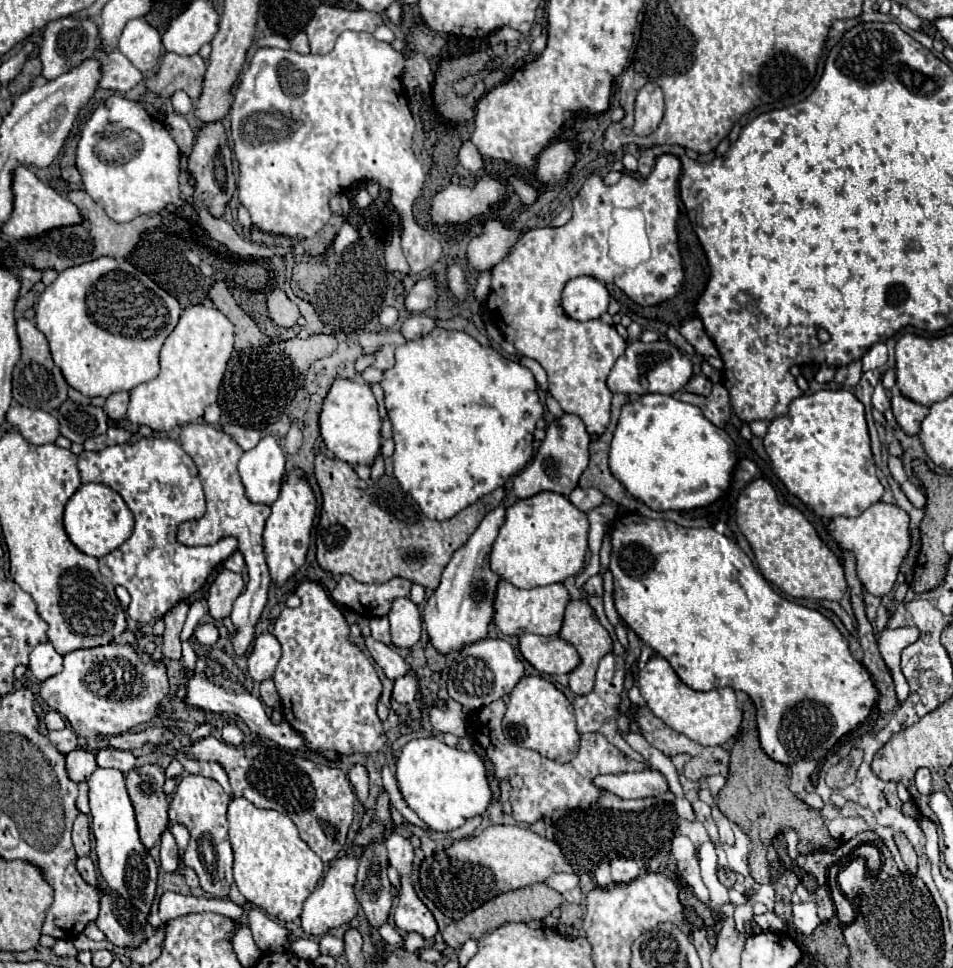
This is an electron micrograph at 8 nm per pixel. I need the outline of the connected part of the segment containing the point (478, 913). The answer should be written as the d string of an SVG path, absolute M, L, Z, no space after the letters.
M532 884L530 888L520 888L514 892L506 892L502 896L496 896L494 900L488 900L486 904L482 904L482 908L476 908L474 912L470 912L466 918L462 918L460 922L454 922L450 926L446 926L442 930L444 942L458 950L466 940L474 938L478 940L480 936L492 932L494 928L500 928L506 922L534 922L534 920L542 920L546 914L550 914L554 908L558 908L562 904L562 894L548 888L546 884Z

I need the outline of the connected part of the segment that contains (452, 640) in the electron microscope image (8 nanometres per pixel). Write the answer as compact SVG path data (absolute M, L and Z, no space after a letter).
M496 508L484 516L476 532L468 538L468 542L452 556L450 564L446 566L442 574L440 586L434 590L434 594L428 598L424 608L424 622L430 636L430 642L436 650L450 654L454 650L460 650L464 644L478 642L486 638L488 624L492 622L494 614L494 590L500 580L498 574L490 570L490 548L498 536L498 528L504 522L504 508Z

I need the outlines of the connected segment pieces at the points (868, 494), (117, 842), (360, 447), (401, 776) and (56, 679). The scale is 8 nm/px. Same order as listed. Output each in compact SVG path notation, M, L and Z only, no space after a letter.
M820 390L792 400L788 414L774 418L764 436L764 448L770 456L772 472L782 480L786 490L810 506L820 518L860 516L868 506L876 504L884 488L876 476L874 458L870 452L870 436L864 418L862 402L848 390Z
M98 768L90 780L90 810L92 810L92 832L96 838L98 868L108 884L110 892L116 892L126 902L136 906L140 912L150 914L156 896L156 862L150 852L142 846L138 836L138 824L134 806L128 798L124 776L120 770Z
M336 378L322 402L318 414L318 430L326 448L342 462L352 466L356 464L374 464L374 458L380 450L380 416L376 408L374 394L366 382Z
M438 738L410 740L398 754L396 780L408 808L434 832L452 832L468 818L484 814L492 798L482 758L450 748Z
M108 644L102 648L88 648L88 650L74 650L64 656L64 668L56 676L44 680L40 684L40 698L56 712L60 712L74 732L82 738L92 736L118 736L124 734L144 722L148 722L160 702L168 696L168 676L164 662L156 662L150 654L138 654L132 646Z

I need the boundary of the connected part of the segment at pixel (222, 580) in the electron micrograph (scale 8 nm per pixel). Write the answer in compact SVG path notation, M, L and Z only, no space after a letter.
M222 570L214 584L210 586L210 592L208 592L208 612L214 620L224 620L230 616L232 612L232 604L234 600L240 596L240 592L244 590L244 580L240 574L234 574L234 572L226 572Z

